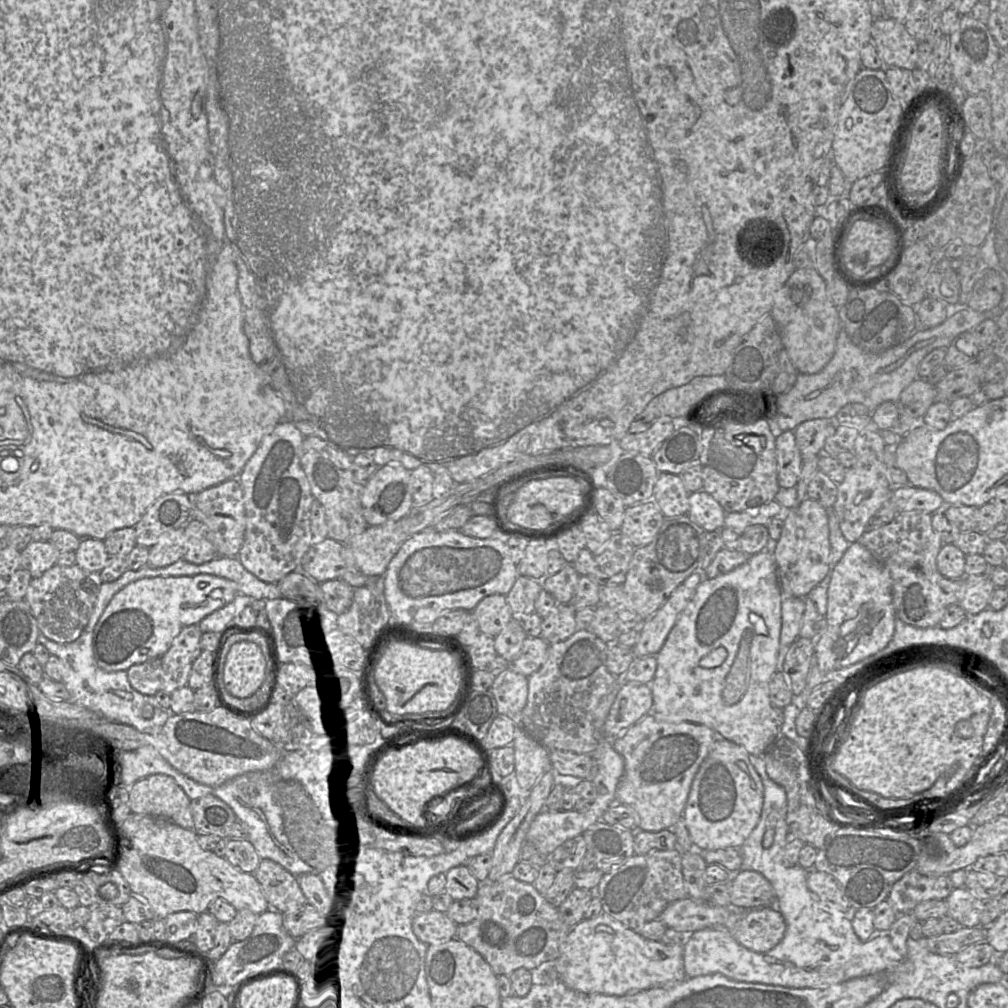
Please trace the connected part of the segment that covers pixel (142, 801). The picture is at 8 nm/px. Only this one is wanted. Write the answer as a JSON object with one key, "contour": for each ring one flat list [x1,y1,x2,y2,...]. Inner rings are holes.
{"contour":[[154,774,129,788,132,813,166,818,185,829,194,827,191,799,170,776]]}

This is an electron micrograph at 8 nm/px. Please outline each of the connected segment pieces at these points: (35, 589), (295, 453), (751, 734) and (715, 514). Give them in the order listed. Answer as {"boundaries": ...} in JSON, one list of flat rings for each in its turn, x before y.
{"boundaries":[[[55,564,41,576,32,578,25,599,37,621,40,632,58,643,77,640,85,630,103,584,100,572,86,571,77,564]],[[291,421,278,423,261,441,238,476,244,492,245,535,238,560,242,566,266,583,277,583,301,569,302,559,315,538,311,532,310,510,314,497,300,463,303,434]],[[770,548,750,555,745,563,728,573,704,579,655,655,657,669,649,684,653,697,651,713,660,713,667,722,705,725,718,737,744,747,750,755,763,755,780,735,780,728,772,718,769,683,777,672,784,597]],[[705,491,689,494,689,518,704,531,719,531,724,527,725,511,720,504]]]}

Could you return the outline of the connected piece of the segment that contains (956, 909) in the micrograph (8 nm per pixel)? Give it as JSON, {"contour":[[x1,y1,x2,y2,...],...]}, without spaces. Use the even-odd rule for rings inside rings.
{"contour":[[954,888,945,901,947,915,954,918,962,927,981,925,986,901,978,898,967,888]]}

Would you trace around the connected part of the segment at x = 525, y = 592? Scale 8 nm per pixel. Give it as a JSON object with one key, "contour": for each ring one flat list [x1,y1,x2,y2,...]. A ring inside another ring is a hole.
{"contour":[[519,575,507,594,513,618,526,617,535,612,536,600,543,589,542,582,531,577]]}

